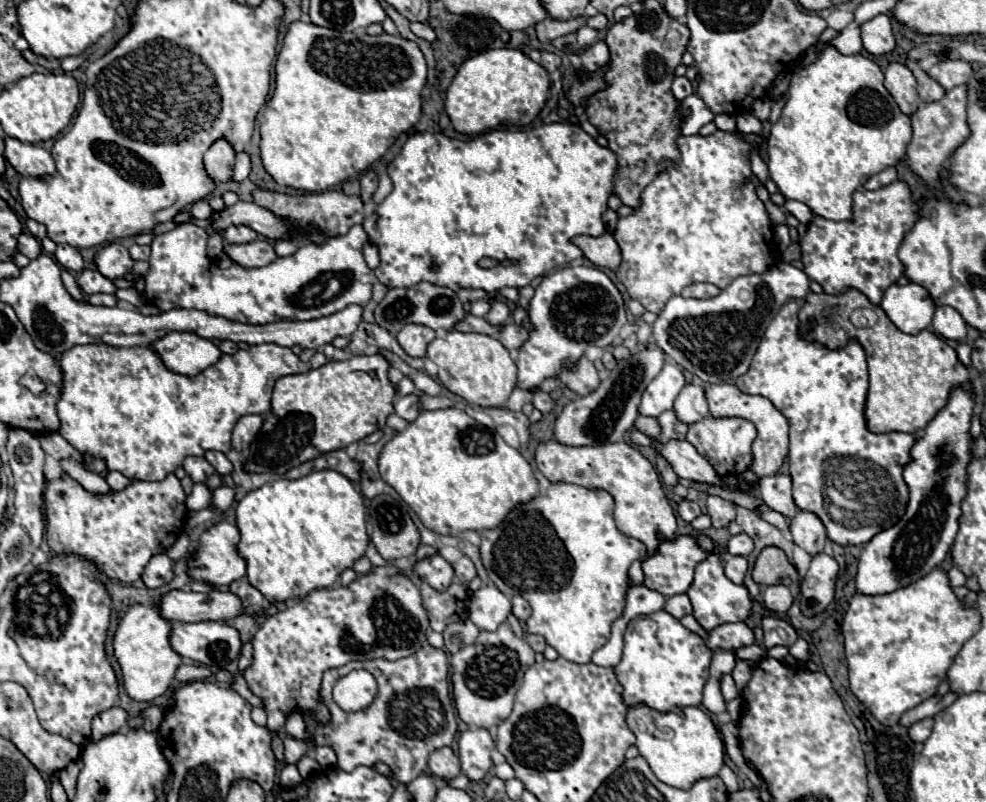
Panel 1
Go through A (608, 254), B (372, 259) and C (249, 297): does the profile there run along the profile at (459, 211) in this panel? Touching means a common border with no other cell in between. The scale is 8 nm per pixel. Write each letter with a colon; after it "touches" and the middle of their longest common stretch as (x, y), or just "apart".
A: touches (584, 235)
B: touches (377, 251)
C: touches (365, 232)

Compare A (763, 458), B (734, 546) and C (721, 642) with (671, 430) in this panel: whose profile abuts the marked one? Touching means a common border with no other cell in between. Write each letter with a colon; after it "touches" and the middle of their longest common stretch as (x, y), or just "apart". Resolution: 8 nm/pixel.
A: apart
B: apart
C: apart

